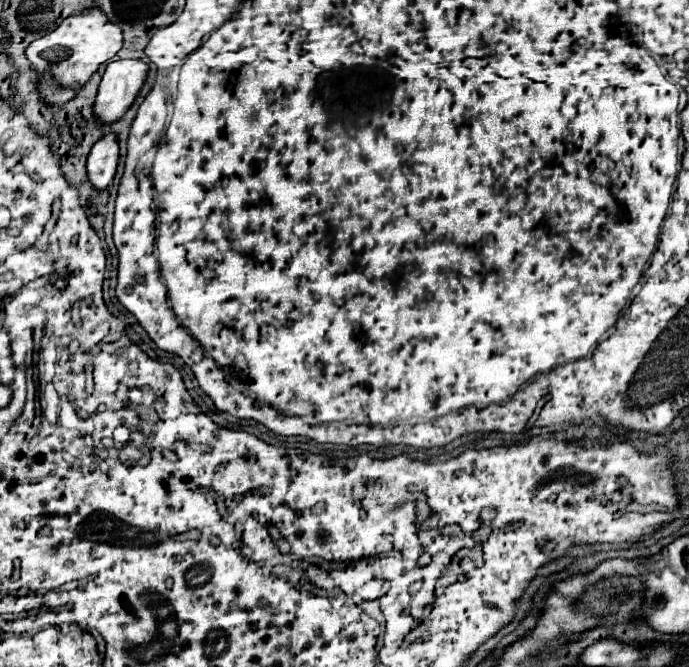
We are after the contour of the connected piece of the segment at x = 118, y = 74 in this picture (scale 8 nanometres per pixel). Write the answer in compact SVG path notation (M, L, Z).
M118 60L106 66L94 102L94 114L102 126L120 120L128 112L144 84L146 72L148 66L142 60Z

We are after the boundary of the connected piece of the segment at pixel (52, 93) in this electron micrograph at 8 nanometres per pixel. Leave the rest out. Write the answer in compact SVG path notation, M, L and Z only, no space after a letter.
M86 10L68 16L54 32L34 40L26 48L26 58L40 76L40 94L52 102L52 106L64 106L80 86L88 82L88 78L98 70L100 64L110 62L116 52L122 48L122 30L108 22L108 18L98 10Z

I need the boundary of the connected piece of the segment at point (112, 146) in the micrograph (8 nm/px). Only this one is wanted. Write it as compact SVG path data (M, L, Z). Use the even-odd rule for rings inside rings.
M108 134L102 140L98 140L88 154L88 164L86 164L88 180L92 180L92 186L102 192L112 182L116 166L118 166L118 144L116 136Z

